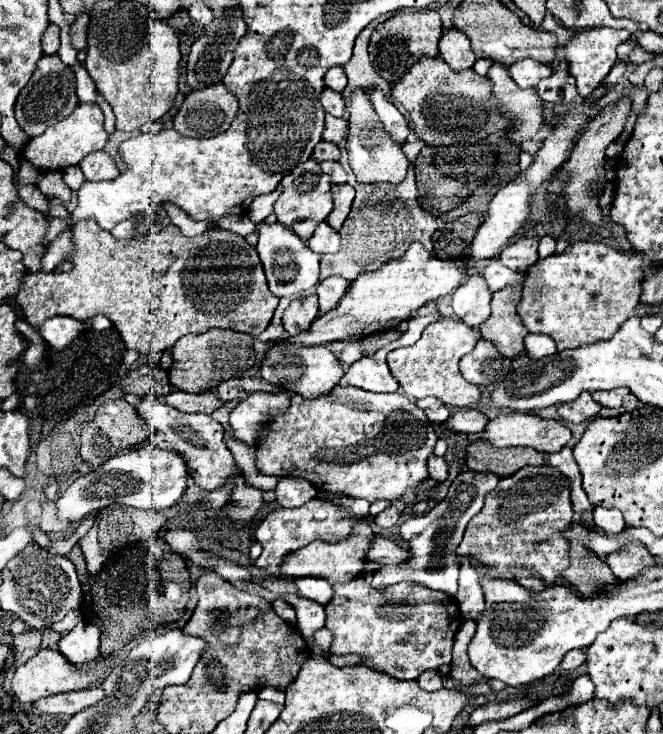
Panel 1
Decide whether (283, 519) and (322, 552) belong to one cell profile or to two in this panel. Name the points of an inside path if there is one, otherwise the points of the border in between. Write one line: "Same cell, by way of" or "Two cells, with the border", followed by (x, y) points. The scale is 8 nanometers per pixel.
Two cells, with the border (286, 558), (292, 555), (292, 552), (297, 552), (300, 548), (304, 548), (304, 546), (312, 542), (326, 541), (338, 543), (347, 539)

